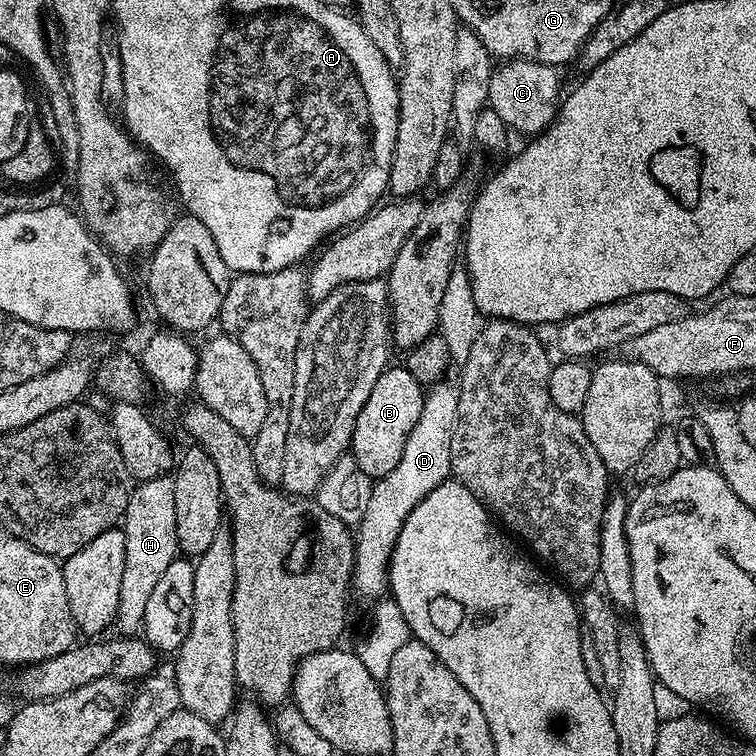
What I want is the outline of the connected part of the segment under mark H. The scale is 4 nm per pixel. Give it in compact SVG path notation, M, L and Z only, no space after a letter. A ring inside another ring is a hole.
M165 474L153 480L141 480L133 487L130 502L124 511L122 531L126 538L126 567L122 570L122 587L118 593L118 614L115 627L121 628L123 635L128 638L135 637L141 631L146 618L146 605L150 593L154 591L156 583L162 579L162 573L170 562L178 559L176 546L176 523L174 522L174 482L172 476Z

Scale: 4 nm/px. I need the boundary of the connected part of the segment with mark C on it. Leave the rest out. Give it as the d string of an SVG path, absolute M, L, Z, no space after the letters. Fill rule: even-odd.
M517 58L501 63L490 78L487 107L492 108L513 133L521 132L524 138L539 136L550 127L562 103L560 76L556 72L559 71L553 65L533 60Z

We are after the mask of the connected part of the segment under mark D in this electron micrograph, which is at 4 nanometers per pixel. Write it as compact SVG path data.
M441 382L427 389L422 414L418 414L418 422L414 422L414 430L410 430L410 438L406 438L406 446L402 450L402 458L398 458L398 466L390 470L390 474L379 477L370 490L370 503L366 506L366 514L362 514L355 533L356 561L352 563L352 588L360 596L370 602L383 597L389 591L388 564L392 561L392 551L398 542L398 534L402 534L402 526L410 516L410 510L430 494L443 480L452 476L450 466L450 442L454 442L454 430L458 426L459 387L455 383Z

